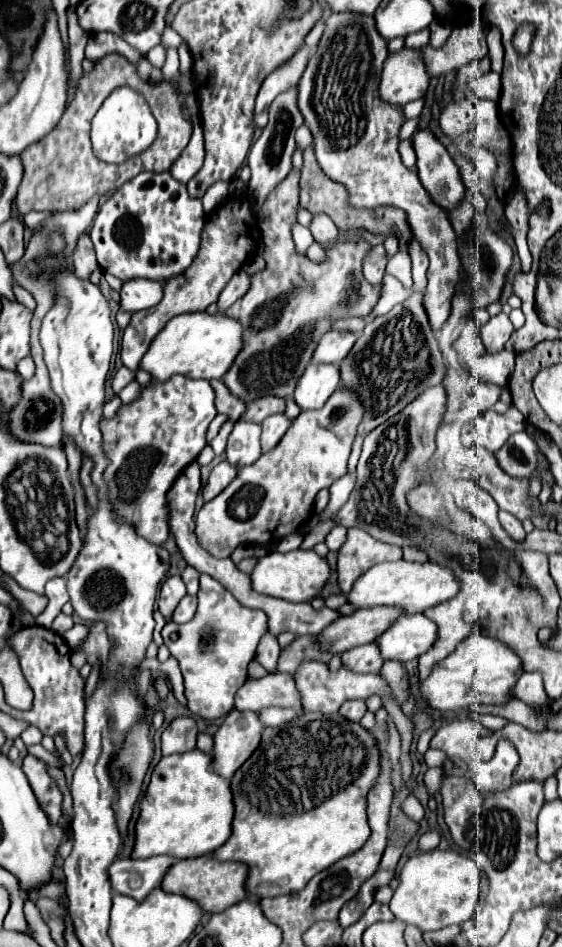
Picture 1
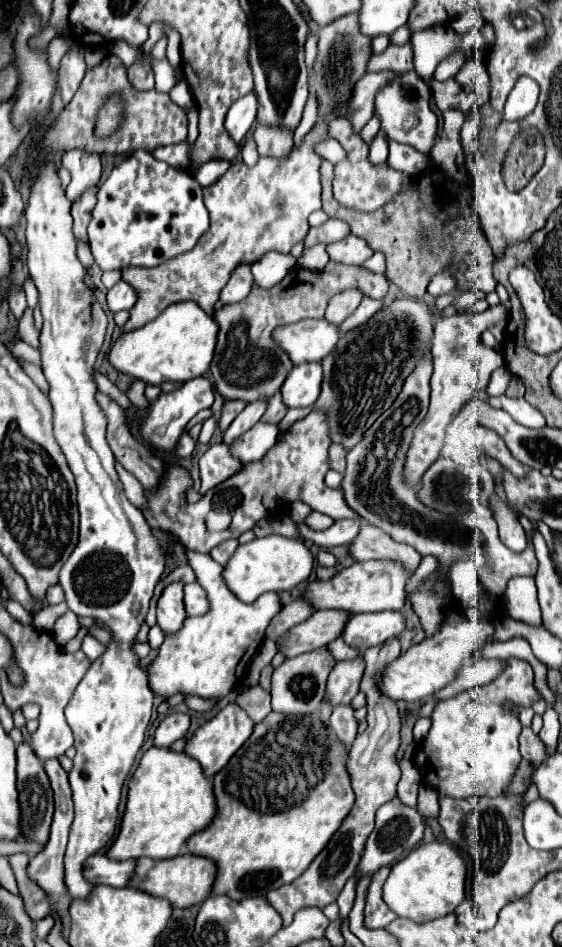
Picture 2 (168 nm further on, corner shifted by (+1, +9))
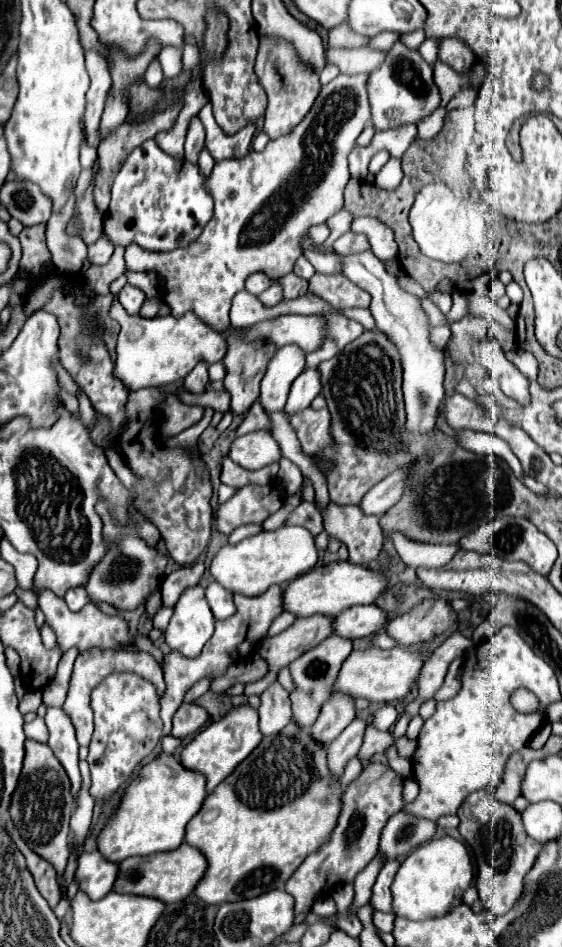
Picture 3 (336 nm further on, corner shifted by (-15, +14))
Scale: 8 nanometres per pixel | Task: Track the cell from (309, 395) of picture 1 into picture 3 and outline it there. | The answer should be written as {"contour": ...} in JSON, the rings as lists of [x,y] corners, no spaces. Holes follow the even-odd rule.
{"contour":[[[306,368],[292,384],[288,394],[288,404],[284,406],[284,414],[292,416],[310,406],[310,402],[320,394],[320,374],[316,368]]]}

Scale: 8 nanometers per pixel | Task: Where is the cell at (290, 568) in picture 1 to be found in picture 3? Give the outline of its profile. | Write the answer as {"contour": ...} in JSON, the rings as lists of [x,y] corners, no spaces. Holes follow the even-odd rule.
{"contour":[[[284,526],[272,532],[262,530],[256,536],[240,540],[238,544],[224,544],[212,558],[210,574],[232,594],[258,596],[272,584],[286,584],[288,580],[302,576],[316,564],[316,560],[318,550],[314,546],[314,536],[302,526]]]}

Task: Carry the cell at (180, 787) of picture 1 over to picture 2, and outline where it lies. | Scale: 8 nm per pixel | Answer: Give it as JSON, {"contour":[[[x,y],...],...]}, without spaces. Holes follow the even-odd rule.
{"contour":[[[150,747],[134,771],[130,785],[128,785],[128,803],[122,817],[120,833],[106,853],[112,859],[138,859],[138,857],[152,857],[152,859],[170,859],[180,855],[186,849],[188,839],[192,833],[200,833],[206,829],[208,823],[212,823],[216,817],[216,797],[212,795],[212,781],[210,777],[204,777],[204,771],[192,757],[186,753],[176,753],[170,747]]]}

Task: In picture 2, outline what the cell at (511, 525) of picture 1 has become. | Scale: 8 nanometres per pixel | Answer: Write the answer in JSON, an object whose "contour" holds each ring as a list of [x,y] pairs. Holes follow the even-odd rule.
{"contour":[[[498,493],[492,495],[490,509],[492,509],[494,519],[498,523],[498,533],[500,533],[502,543],[506,547],[510,547],[512,551],[524,551],[526,549],[526,535],[524,535],[524,529],[518,521],[518,515],[506,505],[506,501]]]}

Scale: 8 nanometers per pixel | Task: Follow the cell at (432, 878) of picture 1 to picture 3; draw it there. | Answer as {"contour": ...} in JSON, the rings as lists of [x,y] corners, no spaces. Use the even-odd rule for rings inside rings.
{"contour":[[[452,836],[432,838],[412,850],[400,864],[396,878],[392,882],[392,904],[394,914],[408,920],[428,920],[438,918],[462,904],[464,890],[472,882],[472,864],[468,850],[462,842]]]}

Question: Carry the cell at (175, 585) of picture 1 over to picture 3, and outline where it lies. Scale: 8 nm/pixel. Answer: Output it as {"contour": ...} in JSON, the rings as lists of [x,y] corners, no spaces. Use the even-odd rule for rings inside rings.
{"contour":[[[200,586],[188,588],[174,610],[166,628],[166,644],[182,656],[196,658],[214,634],[214,616]]]}

